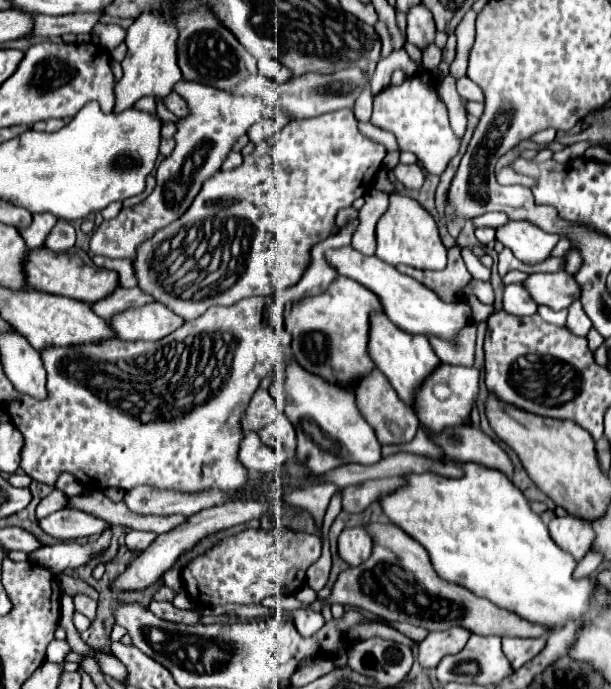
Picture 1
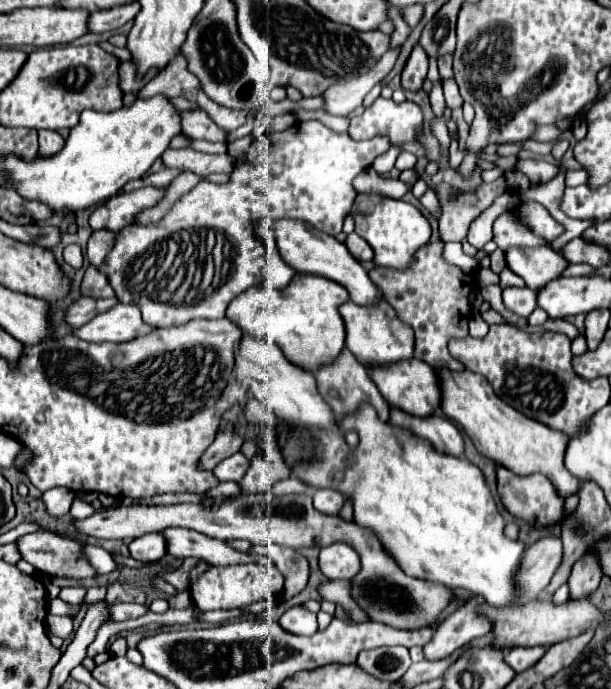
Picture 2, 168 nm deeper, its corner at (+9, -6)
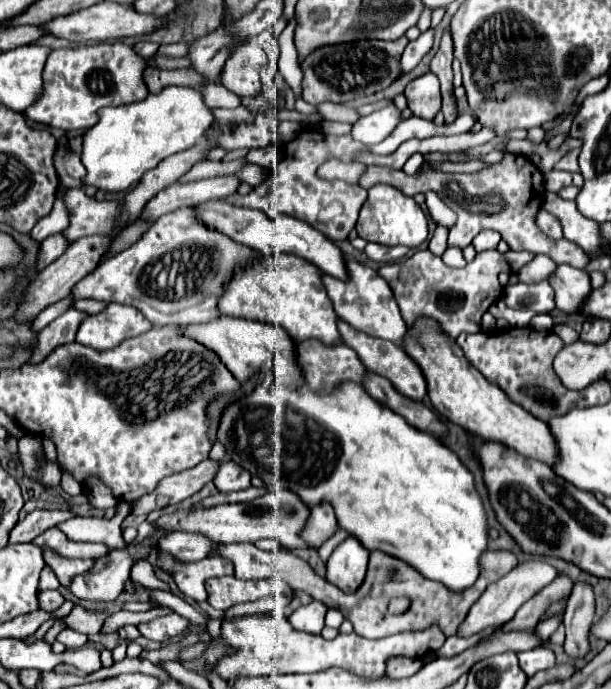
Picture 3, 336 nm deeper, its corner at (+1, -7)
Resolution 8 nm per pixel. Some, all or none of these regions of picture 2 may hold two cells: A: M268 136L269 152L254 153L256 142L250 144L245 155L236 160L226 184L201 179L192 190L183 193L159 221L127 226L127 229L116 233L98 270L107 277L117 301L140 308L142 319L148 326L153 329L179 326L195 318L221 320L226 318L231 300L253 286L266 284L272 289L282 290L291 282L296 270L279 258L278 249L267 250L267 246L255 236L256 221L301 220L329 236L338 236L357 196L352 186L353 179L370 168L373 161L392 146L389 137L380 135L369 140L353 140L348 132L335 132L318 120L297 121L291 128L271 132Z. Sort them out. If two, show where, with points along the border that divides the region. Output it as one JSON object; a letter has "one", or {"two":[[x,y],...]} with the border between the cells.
{"A":"one"}

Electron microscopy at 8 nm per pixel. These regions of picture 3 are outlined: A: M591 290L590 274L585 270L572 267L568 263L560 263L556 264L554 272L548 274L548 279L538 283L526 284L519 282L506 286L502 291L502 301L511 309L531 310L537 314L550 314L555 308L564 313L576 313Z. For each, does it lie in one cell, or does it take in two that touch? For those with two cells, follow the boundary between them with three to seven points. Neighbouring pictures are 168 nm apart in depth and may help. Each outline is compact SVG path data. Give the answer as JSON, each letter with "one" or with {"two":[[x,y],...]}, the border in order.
{"A":{"two":[[549,279],[553,293],[556,307]]}}

